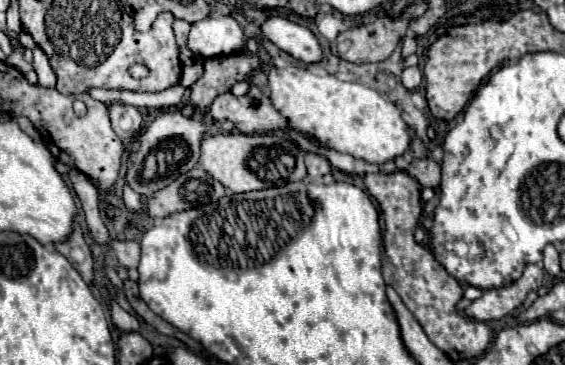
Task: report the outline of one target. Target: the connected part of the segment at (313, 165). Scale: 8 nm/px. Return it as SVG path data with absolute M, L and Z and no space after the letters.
M306 152L306 154L304 154L304 158L306 158L308 176L310 176L312 180L322 178L324 174L328 174L328 172L330 172L330 162L328 162L324 156L320 156L320 154L312 154L312 152Z

